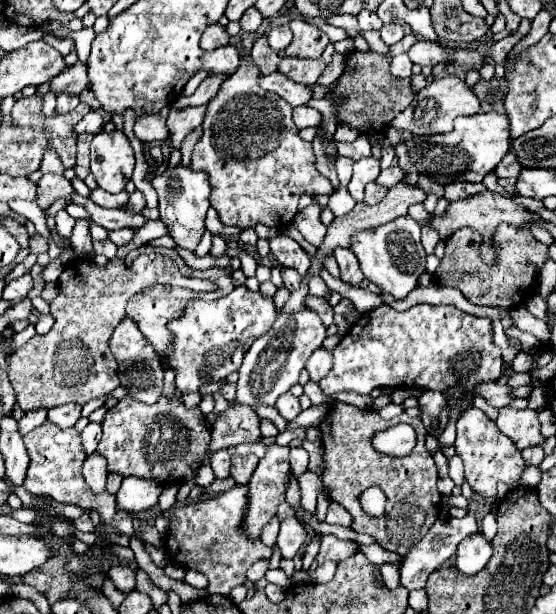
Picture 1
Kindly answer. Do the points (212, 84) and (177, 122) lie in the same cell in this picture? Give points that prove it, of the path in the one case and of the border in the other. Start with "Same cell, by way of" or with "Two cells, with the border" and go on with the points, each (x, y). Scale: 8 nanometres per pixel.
Two cells, with the border (171, 109), (184, 110), (184, 108), (206, 105)

